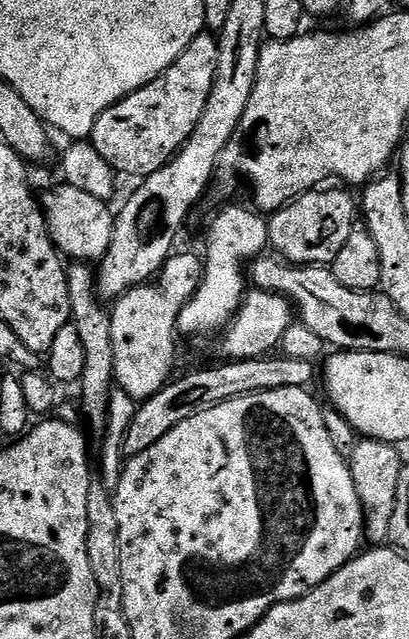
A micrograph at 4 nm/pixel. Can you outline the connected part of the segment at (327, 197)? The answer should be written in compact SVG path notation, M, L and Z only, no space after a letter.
M315 189L298 196L292 203L269 216L270 247L287 263L295 265L330 265L344 241L356 229L356 199L346 191Z

